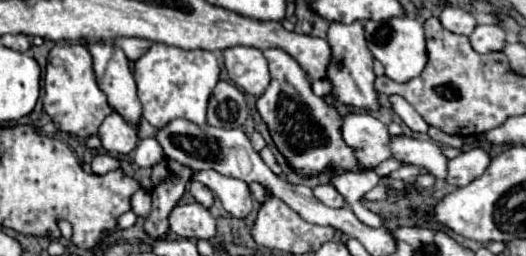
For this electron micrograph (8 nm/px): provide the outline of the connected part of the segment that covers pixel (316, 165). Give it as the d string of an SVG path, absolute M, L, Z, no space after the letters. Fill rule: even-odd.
M264 49L264 57L268 59L272 81L266 93L258 97L256 109L266 121L276 147L286 155L288 163L304 177L326 169L344 169L344 171L354 169L356 157L352 149L342 141L340 133L342 123L340 117L336 115L336 109L330 107L322 97L316 97L312 93L308 75L286 51Z

